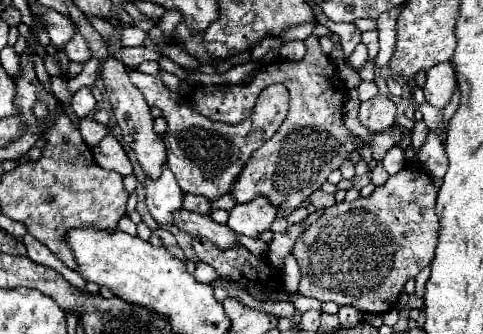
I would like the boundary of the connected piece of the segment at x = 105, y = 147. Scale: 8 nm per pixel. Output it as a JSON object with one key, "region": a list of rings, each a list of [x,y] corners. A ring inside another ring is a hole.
{"region":[[[106,134],[102,138],[102,142],[92,148],[92,154],[94,154],[94,160],[104,166],[106,170],[114,170],[122,176],[126,174],[132,174],[132,164],[124,152],[124,148],[120,146],[120,142],[112,136],[112,134]]]}

